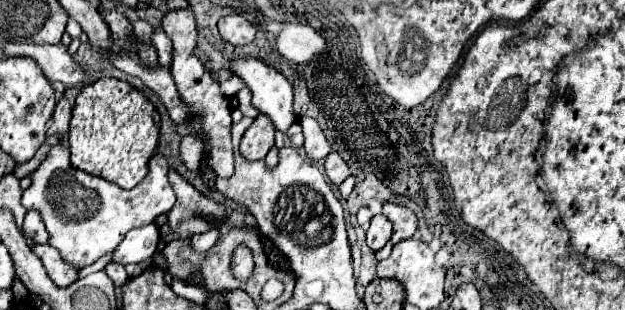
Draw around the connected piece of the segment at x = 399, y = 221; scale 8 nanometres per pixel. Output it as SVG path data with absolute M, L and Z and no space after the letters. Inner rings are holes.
M385 201L383 203L383 215L393 223L393 237L391 243L399 243L403 239L413 237L413 233L417 231L417 217L411 209Z

